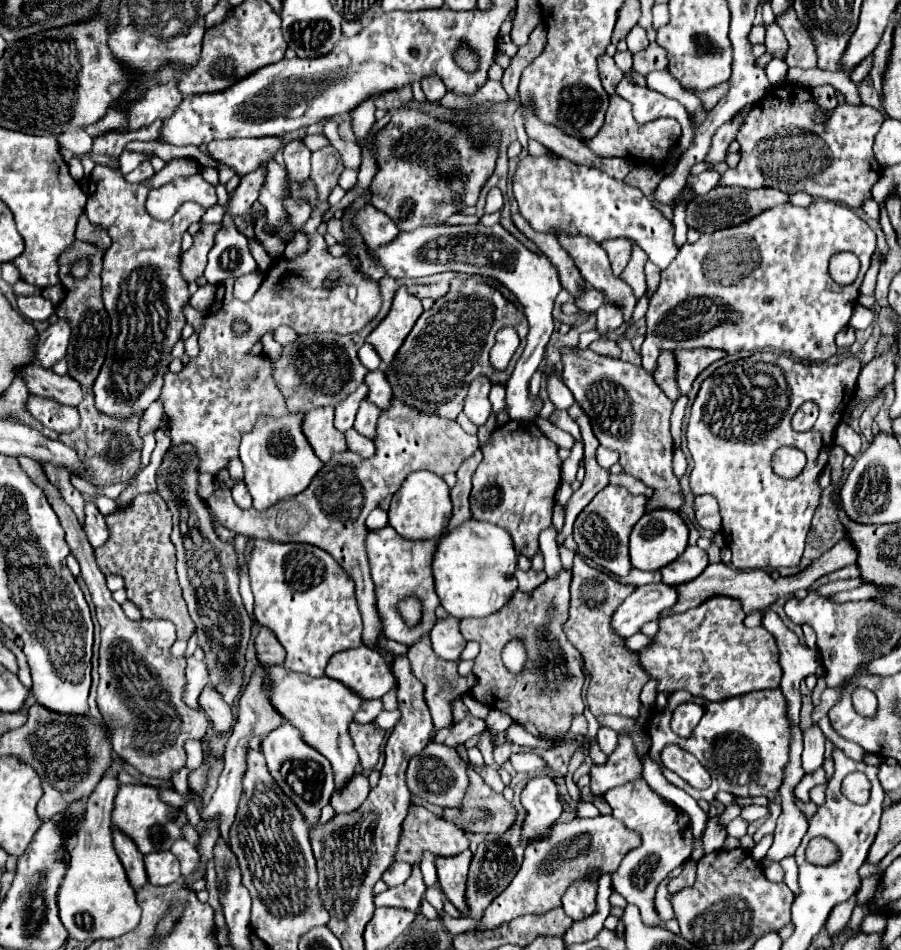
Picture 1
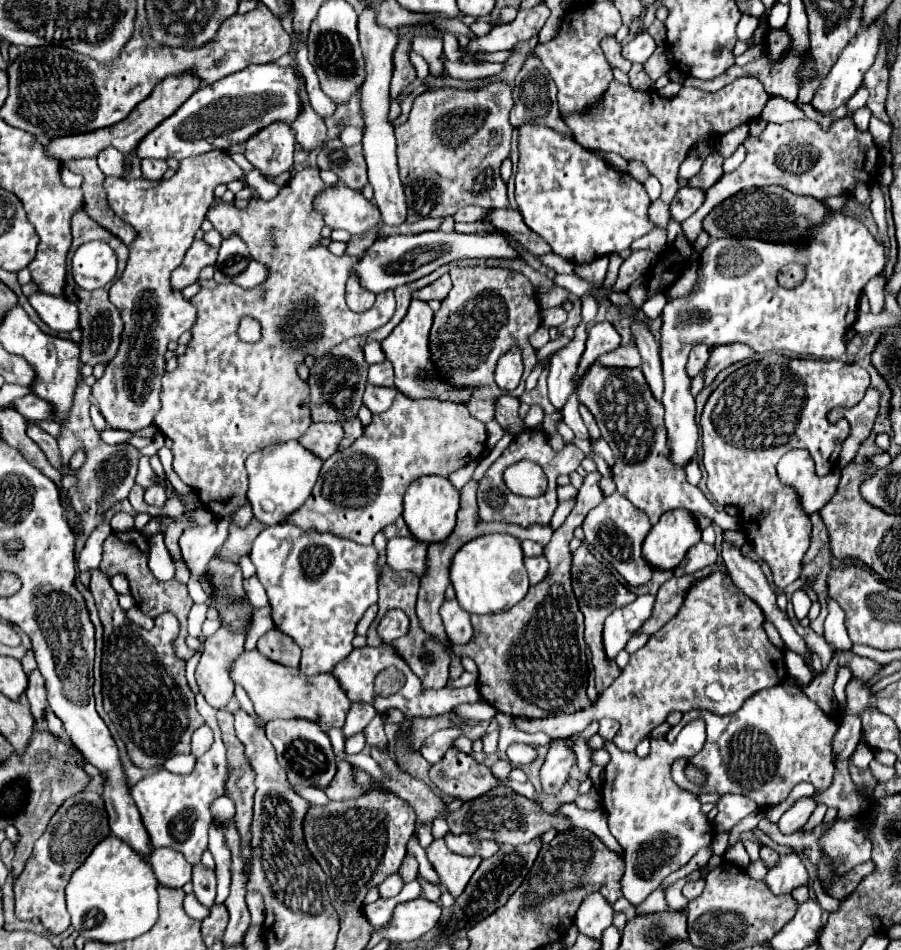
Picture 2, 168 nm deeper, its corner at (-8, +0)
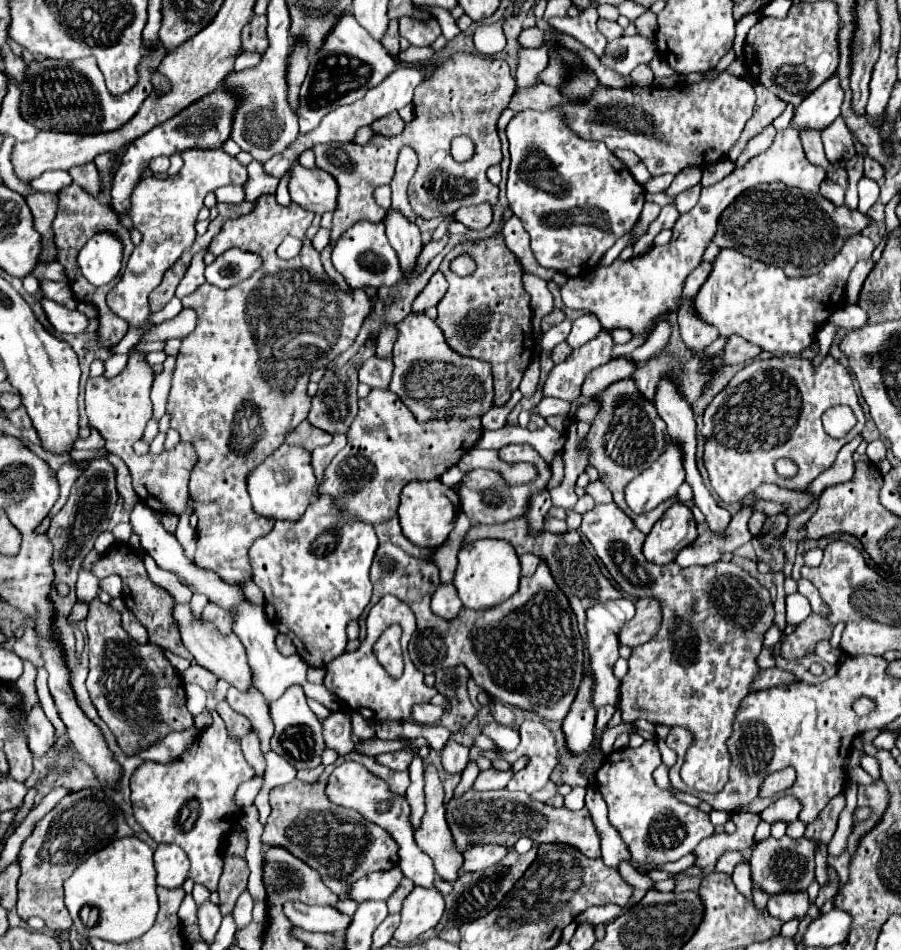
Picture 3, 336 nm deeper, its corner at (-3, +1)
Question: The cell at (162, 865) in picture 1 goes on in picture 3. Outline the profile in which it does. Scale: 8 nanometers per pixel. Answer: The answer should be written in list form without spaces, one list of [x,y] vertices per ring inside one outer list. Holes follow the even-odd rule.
[[[159,845],[155,851],[155,869],[159,887],[181,887],[189,875],[189,857],[177,845]]]

